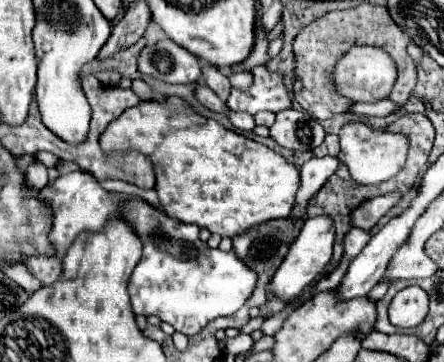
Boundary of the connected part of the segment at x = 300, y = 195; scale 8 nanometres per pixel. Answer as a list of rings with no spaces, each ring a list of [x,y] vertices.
[[[312,157],[300,167],[300,189],[296,193],[296,203],[304,205],[310,201],[310,197],[326,183],[330,175],[338,169],[336,157]]]

